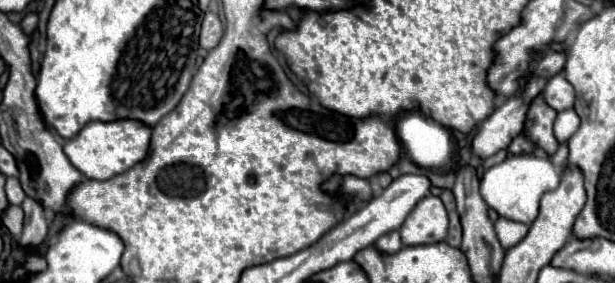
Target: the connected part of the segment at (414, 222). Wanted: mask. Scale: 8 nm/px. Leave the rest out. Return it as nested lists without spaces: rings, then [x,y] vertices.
[[[424,197],[410,211],[404,225],[400,227],[400,237],[404,245],[426,245],[440,243],[448,233],[448,215],[438,197]]]

